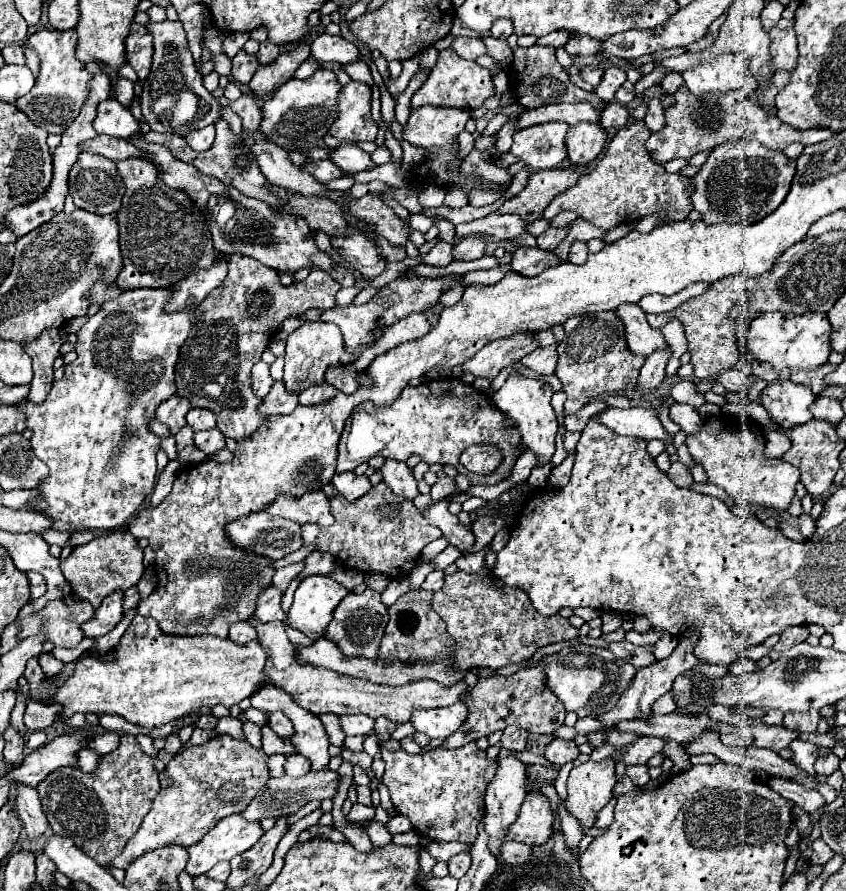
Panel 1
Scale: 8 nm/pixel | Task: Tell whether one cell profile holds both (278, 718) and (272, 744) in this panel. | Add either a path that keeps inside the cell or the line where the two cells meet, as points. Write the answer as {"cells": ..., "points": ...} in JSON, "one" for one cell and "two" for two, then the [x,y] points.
{"cells":"two","points":[[268,724],[269,727],[273,729],[273,731],[277,733],[277,735],[279,735],[279,737],[291,738]]}

